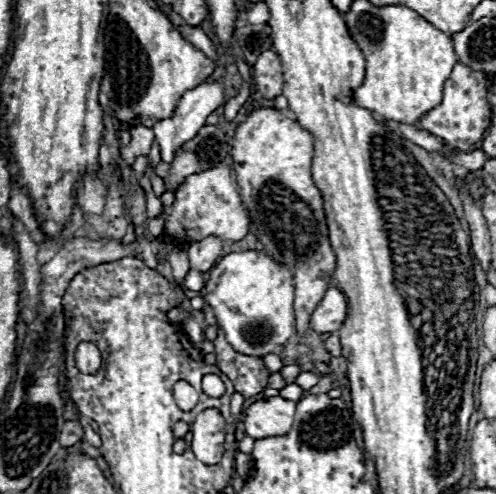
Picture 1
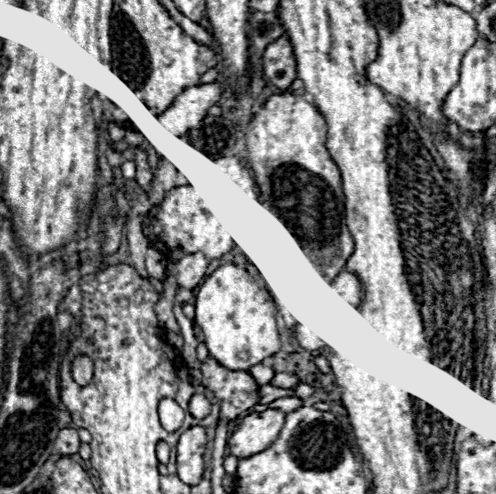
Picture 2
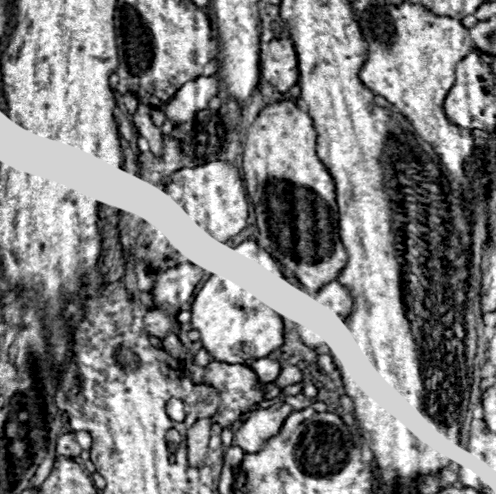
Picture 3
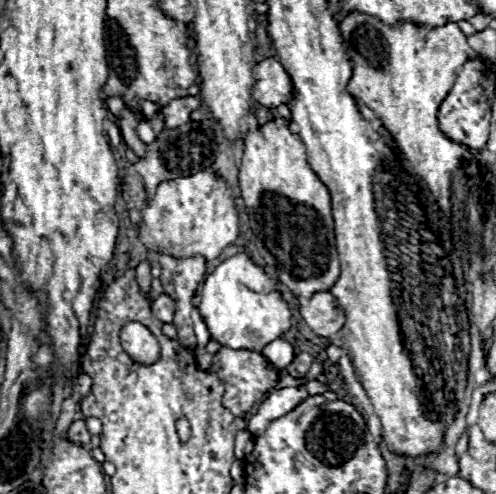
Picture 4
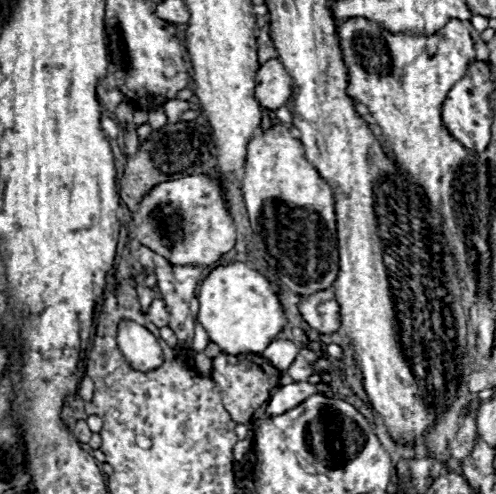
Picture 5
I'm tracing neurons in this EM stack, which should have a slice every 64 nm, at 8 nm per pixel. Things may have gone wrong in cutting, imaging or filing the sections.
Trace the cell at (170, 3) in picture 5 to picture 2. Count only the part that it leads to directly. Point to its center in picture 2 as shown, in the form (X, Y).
(189, 2)

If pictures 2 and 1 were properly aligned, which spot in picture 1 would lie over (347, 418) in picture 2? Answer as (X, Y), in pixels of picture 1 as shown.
(357, 406)

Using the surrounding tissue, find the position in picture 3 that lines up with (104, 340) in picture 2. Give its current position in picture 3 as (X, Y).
(97, 352)

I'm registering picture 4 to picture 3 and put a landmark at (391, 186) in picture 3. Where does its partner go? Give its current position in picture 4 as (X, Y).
(380, 201)

